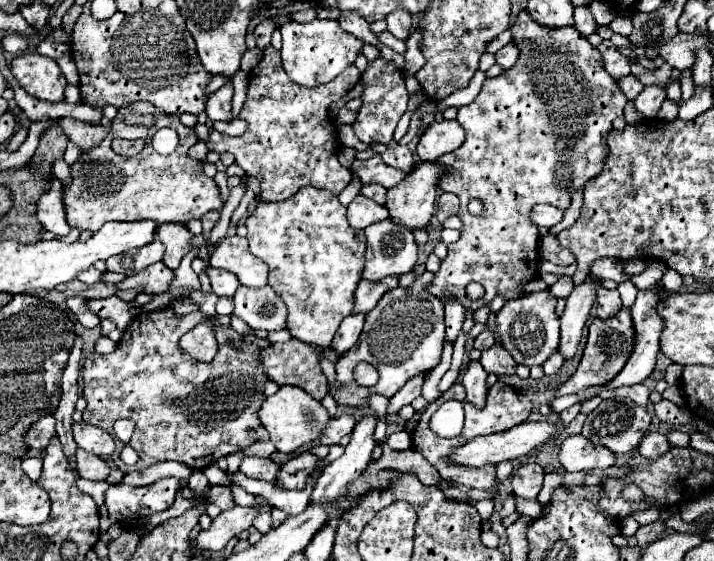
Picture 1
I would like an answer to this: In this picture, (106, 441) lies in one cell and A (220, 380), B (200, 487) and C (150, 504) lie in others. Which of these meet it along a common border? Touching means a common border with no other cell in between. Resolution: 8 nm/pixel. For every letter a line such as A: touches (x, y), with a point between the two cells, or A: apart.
A: touches (105, 431)
B: apart
C: apart

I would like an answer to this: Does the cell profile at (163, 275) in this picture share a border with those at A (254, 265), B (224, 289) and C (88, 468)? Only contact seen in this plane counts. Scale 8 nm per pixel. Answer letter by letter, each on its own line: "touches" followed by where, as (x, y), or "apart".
A: apart
B: apart
C: apart

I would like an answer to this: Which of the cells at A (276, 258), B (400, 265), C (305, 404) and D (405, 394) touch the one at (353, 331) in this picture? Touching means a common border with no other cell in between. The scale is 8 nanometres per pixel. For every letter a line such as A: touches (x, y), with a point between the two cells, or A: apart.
A: touches (337, 328)
B: apart
C: apart
D: apart

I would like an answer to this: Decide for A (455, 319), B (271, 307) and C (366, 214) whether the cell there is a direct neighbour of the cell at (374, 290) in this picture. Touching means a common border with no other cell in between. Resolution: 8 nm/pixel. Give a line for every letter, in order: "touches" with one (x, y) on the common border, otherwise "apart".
A: apart
B: apart
C: apart

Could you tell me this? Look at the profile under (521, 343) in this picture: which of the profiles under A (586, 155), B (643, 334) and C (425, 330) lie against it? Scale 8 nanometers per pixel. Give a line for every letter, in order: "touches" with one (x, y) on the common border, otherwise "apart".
A: touches (517, 298)
B: apart
C: apart

